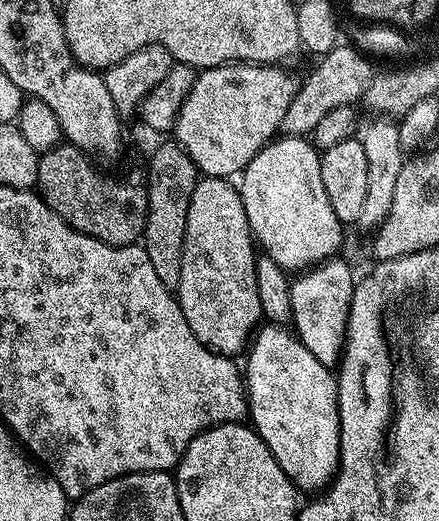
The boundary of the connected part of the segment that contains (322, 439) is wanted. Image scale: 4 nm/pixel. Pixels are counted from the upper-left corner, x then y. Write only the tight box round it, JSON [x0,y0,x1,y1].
[245,323,339,494]

